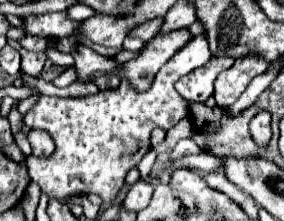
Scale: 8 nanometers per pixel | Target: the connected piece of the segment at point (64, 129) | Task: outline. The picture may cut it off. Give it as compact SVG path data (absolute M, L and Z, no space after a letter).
M200 34L200 36L194 36L194 38L190 40L190 44L188 44L188 46L184 46L184 48L182 48L180 52L176 52L176 54L174 54L174 56L172 56L172 58L170 58L170 60L168 60L168 62L166 62L166 64L164 64L162 68L160 68L160 72L162 72L162 74L156 74L156 78L154 78L154 84L152 84L152 88L150 88L148 92L144 92L144 94L138 94L138 92L136 92L134 88L130 88L130 84L128 84L128 82L120 82L120 86L118 86L116 90L108 90L108 98L107 98L107 90L100 91L99 93L94 94L94 95L78 96L78 98L56 98L56 96L40 96L40 100L38 100L38 104L36 104L36 106L34 106L32 110L28 110L28 112L26 112L26 116L24 116L24 124L26 124L26 126L28 126L30 130L32 130L32 128L42 128L42 130L46 130L46 132L50 132L50 136L54 138L54 144L56 144L56 150L54 150L54 154L52 154L52 156L50 156L50 158L47 159L48 165L45 165L45 158L44 158L44 163L27 163L26 164L30 179L38 183L40 188L42 188L42 192L46 192L46 194L48 194L50 198L56 198L56 200L62 200L62 202L66 202L68 198L74 198L74 196L88 196L88 194L98 194L98 196L100 196L100 198L102 198L104 202L108 202L108 204L112 204L112 202L114 202L114 200L118 198L118 194L120 194L120 190L122 190L122 188L126 186L126 180L124 180L124 178L126 178L126 174L128 174L128 172L130 172L132 168L136 168L136 166L140 164L140 160L142 160L142 156L144 156L144 154L146 154L146 152L150 150L150 132L152 132L152 128L154 128L154 126L160 126L160 128L164 128L164 130L168 130L168 128L172 128L172 126L174 126L174 124L176 124L176 122L178 122L180 118L184 118L184 116L188 116L188 108L186 108L186 100L184 100L184 98L182 98L182 96L180 96L180 94L178 94L176 90L174 90L174 82L176 82L178 78L182 78L184 74L188 74L188 72L192 72L194 68L200 68L200 66L202 66L202 64L206 64L206 62L210 60L210 58L212 58L212 54L210 54L210 48L208 48L208 38L206 38L204 34Z

